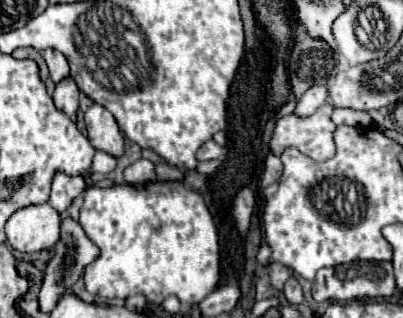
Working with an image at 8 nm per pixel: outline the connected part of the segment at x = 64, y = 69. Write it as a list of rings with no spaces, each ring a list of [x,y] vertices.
[[[45,48],[41,54],[49,66],[49,74],[51,74],[53,82],[59,82],[61,78],[69,76],[69,64],[61,52],[57,52],[55,48]]]

